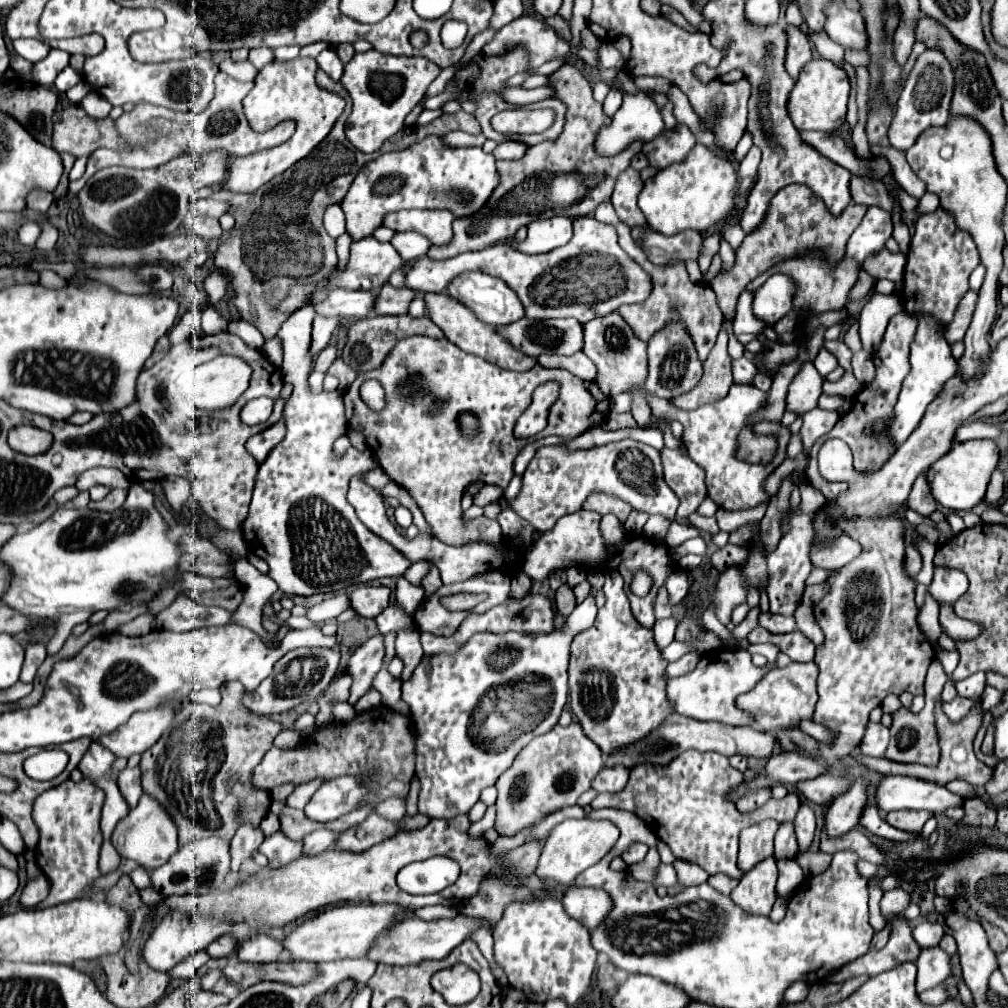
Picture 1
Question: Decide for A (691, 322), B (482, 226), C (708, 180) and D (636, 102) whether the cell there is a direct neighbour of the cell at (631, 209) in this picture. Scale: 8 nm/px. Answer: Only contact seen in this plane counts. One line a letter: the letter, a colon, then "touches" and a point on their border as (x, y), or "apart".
A: touches (617, 215)
B: touches (615, 182)
C: touches (641, 209)
D: apart

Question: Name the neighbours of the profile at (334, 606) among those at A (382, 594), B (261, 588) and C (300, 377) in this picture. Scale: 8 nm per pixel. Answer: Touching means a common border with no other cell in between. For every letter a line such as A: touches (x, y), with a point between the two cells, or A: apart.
A: touches (349, 600)
B: apart
C: touches (337, 593)

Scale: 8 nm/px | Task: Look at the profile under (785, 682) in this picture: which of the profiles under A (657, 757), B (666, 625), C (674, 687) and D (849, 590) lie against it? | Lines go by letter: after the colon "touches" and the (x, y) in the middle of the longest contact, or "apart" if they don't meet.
A: touches (762, 730)
B: apart
C: touches (744, 693)
D: touches (816, 688)

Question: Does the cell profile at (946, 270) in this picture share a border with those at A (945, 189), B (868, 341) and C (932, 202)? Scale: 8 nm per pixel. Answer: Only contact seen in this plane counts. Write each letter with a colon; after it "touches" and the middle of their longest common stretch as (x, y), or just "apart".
A: touches (963, 230)
B: touches (900, 300)
C: touches (929, 212)

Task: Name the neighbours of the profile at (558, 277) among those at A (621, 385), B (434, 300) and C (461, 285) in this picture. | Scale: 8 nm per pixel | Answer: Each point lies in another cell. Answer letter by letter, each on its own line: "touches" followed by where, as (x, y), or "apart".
A: touches (600, 316)
B: touches (433, 292)
C: touches (497, 277)

